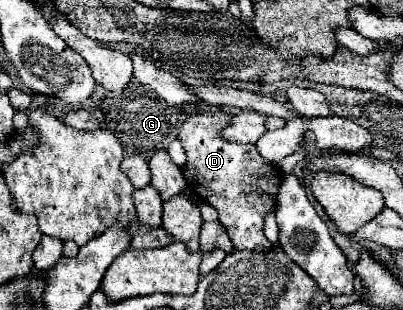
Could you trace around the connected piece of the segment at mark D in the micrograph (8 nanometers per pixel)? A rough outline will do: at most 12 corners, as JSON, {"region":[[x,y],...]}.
{"region":[[191,115],[183,175],[237,251],[269,251],[281,177],[255,145],[221,137],[231,115]]}

